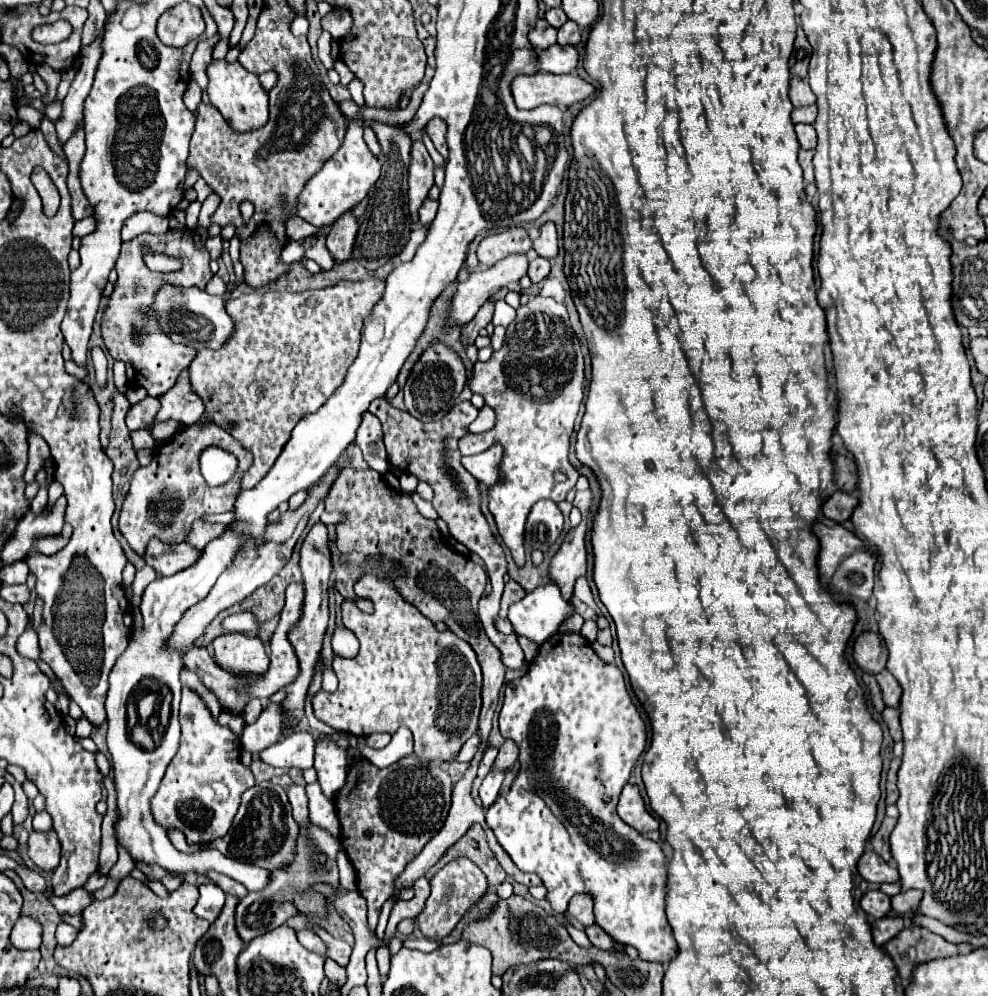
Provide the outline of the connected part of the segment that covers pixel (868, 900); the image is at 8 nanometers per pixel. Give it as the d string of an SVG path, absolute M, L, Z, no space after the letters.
M867 891L861 899L861 907L867 915L881 919L891 911L891 899L881 891Z

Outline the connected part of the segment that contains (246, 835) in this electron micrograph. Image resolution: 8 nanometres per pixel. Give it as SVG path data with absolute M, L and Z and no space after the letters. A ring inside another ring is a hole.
M263 781L245 791L239 811L233 819L233 825L225 837L215 839L209 845L187 845L185 835L181 831L173 829L173 831L169 831L169 839L175 845L175 849L179 849L183 853L193 853L193 851L201 851L201 849L219 849L223 855L227 855L235 861L255 863L267 871L273 871L277 867L287 865L293 859L297 833L299 833L299 827L297 827L295 819L291 817L291 805L287 801L285 789L281 785L273 785L271 781ZM265 817L273 817L273 819L277 817L277 825L273 825L271 819L265 821Z

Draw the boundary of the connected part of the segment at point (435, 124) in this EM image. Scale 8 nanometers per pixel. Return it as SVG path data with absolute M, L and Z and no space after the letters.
M435 117L427 123L425 129L427 129L427 133L429 133L435 149L443 155L443 159L447 159L447 125L445 121L439 117Z

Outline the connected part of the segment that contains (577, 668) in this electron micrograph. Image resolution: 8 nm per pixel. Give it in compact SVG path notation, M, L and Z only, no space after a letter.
M555 633L539 647L527 675L513 679L505 687L499 729L505 739L517 743L519 763L523 767L510 791L497 799L495 807L485 811L487 825L493 829L501 847L521 871L539 875L547 889L545 899L553 911L563 915L575 893L589 893L595 903L595 923L613 941L635 947L645 961L667 965L677 955L677 943L665 919L667 859L659 843L645 839L623 823L615 811L621 789L647 743L645 723L627 693L619 667L601 661L583 635Z

